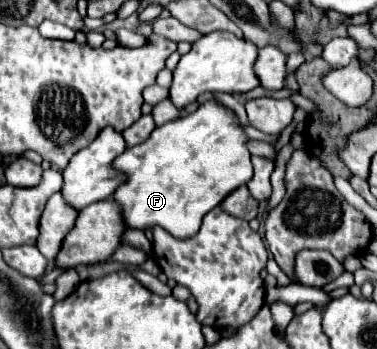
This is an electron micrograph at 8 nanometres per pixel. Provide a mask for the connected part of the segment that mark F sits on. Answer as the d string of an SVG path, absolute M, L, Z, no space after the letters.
M213 102L155 128L143 144L127 148L113 162L113 170L127 178L111 196L121 206L123 224L137 230L161 226L179 240L191 238L211 208L251 180L253 164L245 142L247 136L237 116Z

